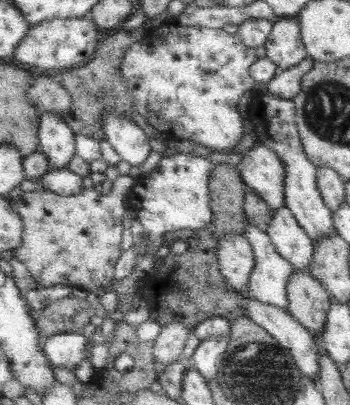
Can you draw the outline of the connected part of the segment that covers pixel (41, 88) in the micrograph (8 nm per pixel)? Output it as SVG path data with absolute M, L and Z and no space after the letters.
M56 75L33 77L28 97L32 99L39 112L55 113L62 116L73 106L70 92L60 83Z

